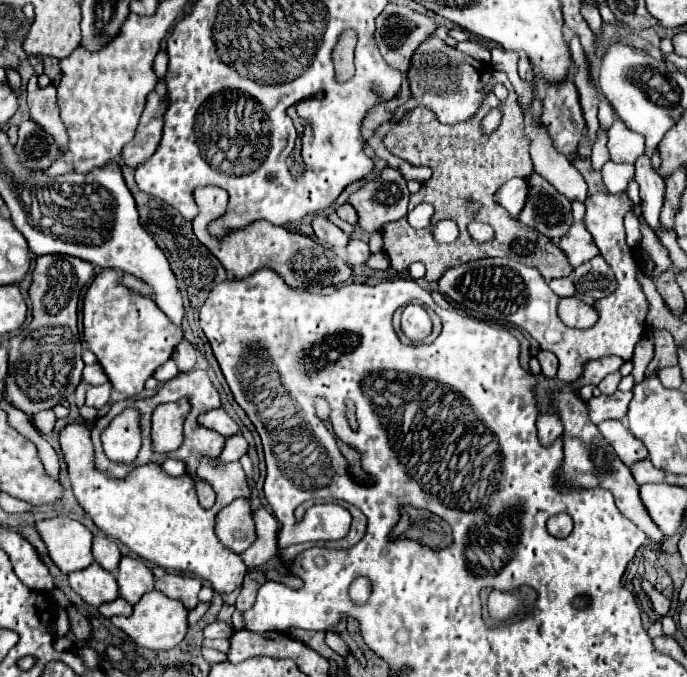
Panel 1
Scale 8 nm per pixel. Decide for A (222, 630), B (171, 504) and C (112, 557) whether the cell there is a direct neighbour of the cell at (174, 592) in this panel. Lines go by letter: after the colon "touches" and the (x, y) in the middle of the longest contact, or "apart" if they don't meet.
A: apart
B: touches (188, 574)
C: apart

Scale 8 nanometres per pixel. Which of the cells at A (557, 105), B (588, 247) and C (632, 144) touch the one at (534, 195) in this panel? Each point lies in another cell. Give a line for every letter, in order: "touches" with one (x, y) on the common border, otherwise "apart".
A: apart
B: touches (570, 225)
C: apart

